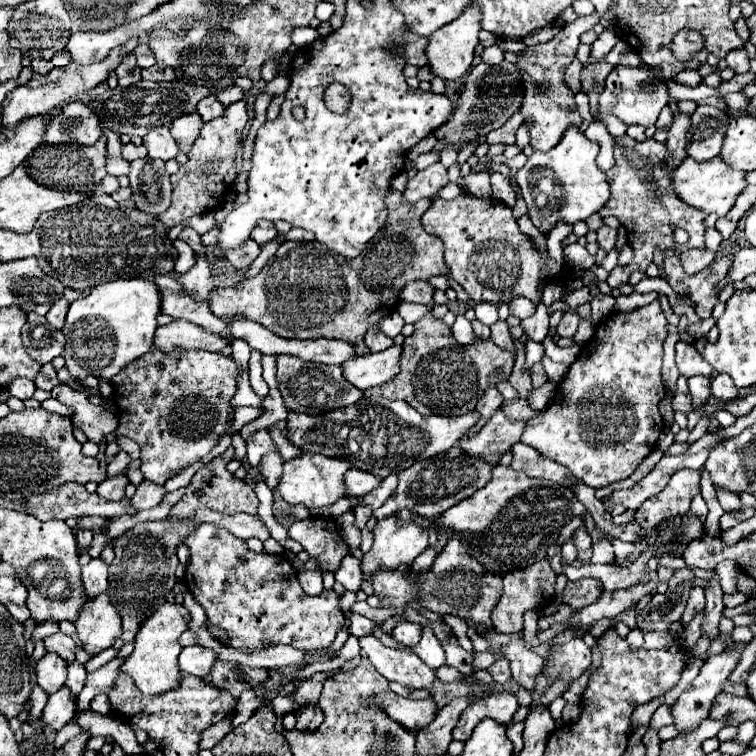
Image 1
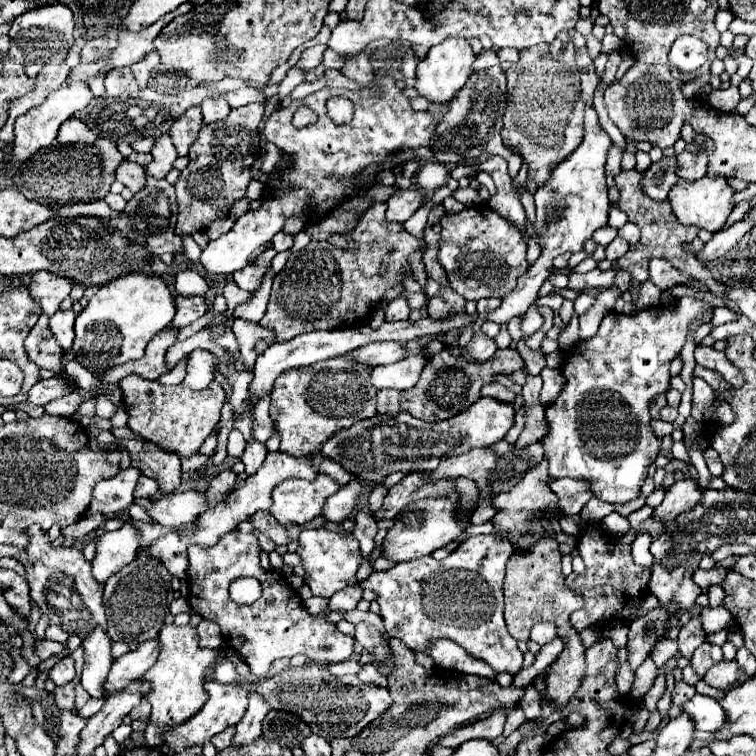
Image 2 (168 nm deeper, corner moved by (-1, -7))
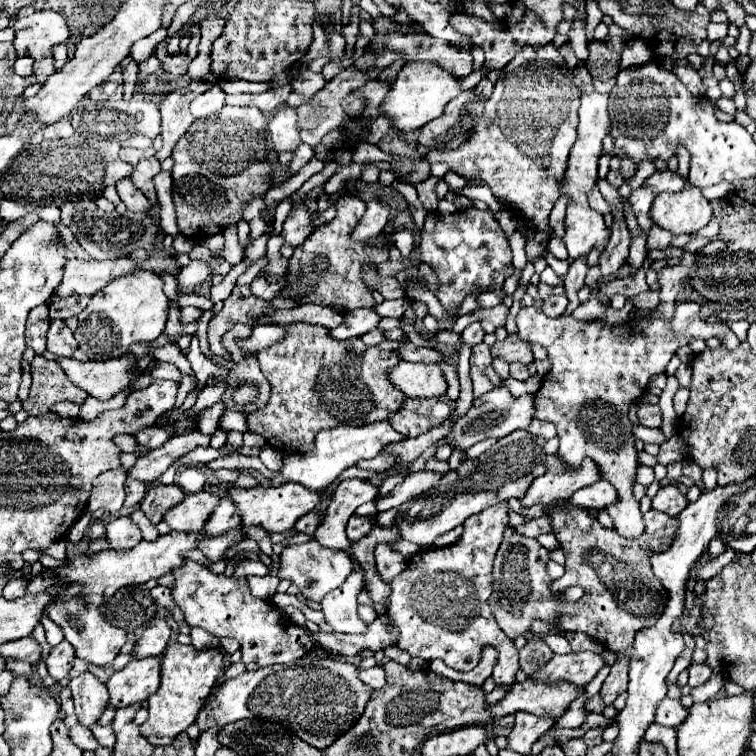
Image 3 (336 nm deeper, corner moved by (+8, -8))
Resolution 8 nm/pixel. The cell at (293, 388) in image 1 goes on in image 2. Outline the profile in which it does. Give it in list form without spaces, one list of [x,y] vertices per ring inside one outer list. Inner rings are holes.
[[[349,355],[283,371],[271,393],[271,419],[275,431],[281,435],[279,451],[289,455],[309,455],[319,451],[323,443],[337,431],[375,417],[377,389],[369,379],[371,371],[373,367],[355,363]]]

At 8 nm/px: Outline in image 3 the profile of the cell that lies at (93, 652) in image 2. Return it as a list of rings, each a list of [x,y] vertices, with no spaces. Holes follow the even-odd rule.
[[[84,672],[78,678],[72,678],[68,688],[72,690],[76,716],[80,724],[92,728],[106,708],[108,700],[106,686],[92,672]]]

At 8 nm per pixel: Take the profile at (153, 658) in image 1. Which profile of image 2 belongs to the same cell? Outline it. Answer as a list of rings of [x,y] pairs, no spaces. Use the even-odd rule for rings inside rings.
[[[165,625],[159,631],[159,643],[161,653],[157,663],[143,675],[143,679],[151,685],[151,693],[145,697],[151,703],[151,715],[145,729],[145,743],[147,747],[157,747],[163,743],[163,727],[177,727],[179,723],[185,723],[203,707],[207,699],[205,691],[205,671],[207,667],[215,665],[217,649],[201,649],[199,647],[199,635],[195,627],[185,625]]]

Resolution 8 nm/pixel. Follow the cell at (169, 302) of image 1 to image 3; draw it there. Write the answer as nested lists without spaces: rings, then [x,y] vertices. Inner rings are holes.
[[[188,306],[180,310],[180,320],[183,324],[189,324],[200,318],[202,314],[202,310],[193,306]]]

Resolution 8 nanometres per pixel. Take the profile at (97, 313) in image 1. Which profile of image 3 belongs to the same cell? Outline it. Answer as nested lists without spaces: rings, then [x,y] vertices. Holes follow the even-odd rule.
[[[134,270],[132,274],[124,274],[108,282],[78,314],[78,328],[74,332],[78,348],[90,360],[110,360],[124,356],[128,346],[134,342],[156,340],[168,318],[168,298],[162,292],[162,286],[162,278],[150,270]]]

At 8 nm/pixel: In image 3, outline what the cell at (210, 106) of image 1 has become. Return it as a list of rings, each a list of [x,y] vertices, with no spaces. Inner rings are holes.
[[[214,84],[208,92],[200,94],[192,104],[190,104],[190,112],[194,118],[204,118],[204,116],[212,116],[216,112],[220,112],[224,106],[224,92],[218,84]]]

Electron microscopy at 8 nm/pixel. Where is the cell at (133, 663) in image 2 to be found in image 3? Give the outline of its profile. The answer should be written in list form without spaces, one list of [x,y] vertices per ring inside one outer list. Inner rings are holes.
[[[158,608],[156,612],[156,622],[154,626],[146,628],[144,630],[144,636],[140,638],[140,642],[134,646],[134,652],[132,652],[132,658],[134,660],[146,660],[146,658],[154,658],[158,654],[164,652],[166,644],[168,644],[168,638],[170,638],[170,626],[166,624],[166,614],[168,610],[164,608]]]

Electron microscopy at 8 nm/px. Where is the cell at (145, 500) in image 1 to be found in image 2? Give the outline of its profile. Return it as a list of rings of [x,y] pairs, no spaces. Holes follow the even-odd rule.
[[[183,489],[173,495],[165,495],[151,503],[147,511],[149,517],[167,527],[179,527],[185,523],[193,523],[203,511],[207,511],[205,493]]]

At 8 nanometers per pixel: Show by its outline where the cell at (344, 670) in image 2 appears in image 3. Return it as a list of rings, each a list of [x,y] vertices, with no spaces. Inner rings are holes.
[[[374,666],[374,668],[370,668],[370,670],[362,670],[362,668],[358,668],[358,678],[364,682],[364,684],[368,684],[370,688],[382,688],[382,684],[386,684],[384,680],[384,670],[380,668],[380,666]]]

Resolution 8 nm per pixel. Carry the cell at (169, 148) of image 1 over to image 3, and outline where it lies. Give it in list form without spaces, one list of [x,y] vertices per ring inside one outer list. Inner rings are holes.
[[[148,158],[148,160],[140,160],[138,166],[132,172],[132,182],[136,184],[136,188],[140,188],[144,192],[144,196],[150,202],[156,202],[156,192],[154,192],[154,182],[152,178],[160,172],[160,162],[156,158]]]

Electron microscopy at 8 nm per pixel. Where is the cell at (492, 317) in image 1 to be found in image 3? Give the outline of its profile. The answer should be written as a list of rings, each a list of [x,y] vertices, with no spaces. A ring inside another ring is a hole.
[[[472,322],[464,332],[462,332],[462,342],[474,346],[474,344],[480,344],[484,340],[484,330],[480,326],[480,322]]]

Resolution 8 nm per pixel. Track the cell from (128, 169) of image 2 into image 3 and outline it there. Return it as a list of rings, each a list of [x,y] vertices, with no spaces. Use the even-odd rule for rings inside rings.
[[[122,178],[116,184],[116,190],[118,190],[120,200],[126,204],[128,210],[132,210],[132,212],[148,212],[148,208],[150,208],[148,198],[132,184],[130,178]]]

